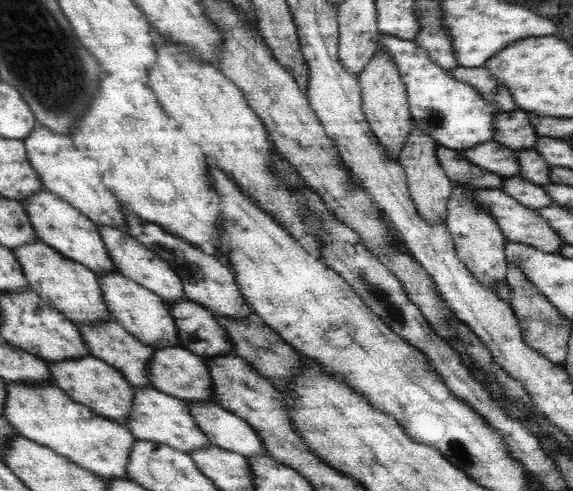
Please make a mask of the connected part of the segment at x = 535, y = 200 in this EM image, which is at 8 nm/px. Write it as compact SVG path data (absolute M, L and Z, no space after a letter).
M521 175L505 179L502 190L510 194L521 205L534 210L553 206L555 203L548 196L543 185L535 185L527 177Z

